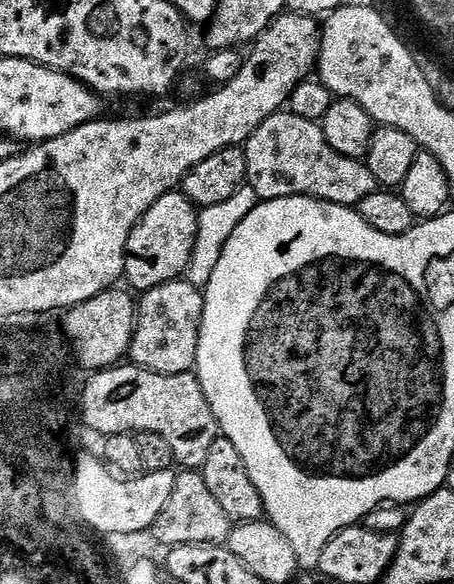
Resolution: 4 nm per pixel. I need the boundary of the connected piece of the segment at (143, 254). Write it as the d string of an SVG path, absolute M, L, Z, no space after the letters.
M171 191L147 211L128 235L124 281L131 290L155 289L187 272L196 243L199 210L181 191Z

